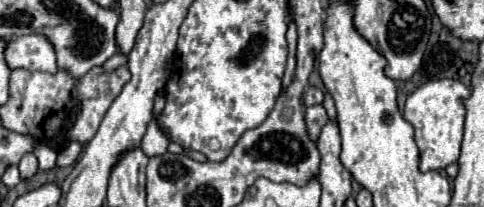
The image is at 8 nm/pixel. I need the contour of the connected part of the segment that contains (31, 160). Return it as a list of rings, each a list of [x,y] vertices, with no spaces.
[[[24,154],[20,164],[18,164],[18,170],[20,170],[22,180],[30,180],[38,172],[38,160],[36,160],[36,156],[34,154]]]

